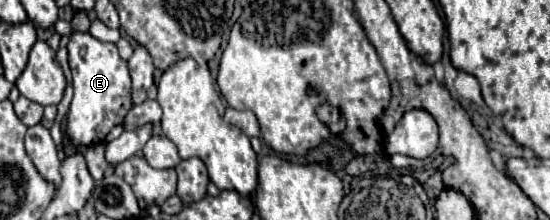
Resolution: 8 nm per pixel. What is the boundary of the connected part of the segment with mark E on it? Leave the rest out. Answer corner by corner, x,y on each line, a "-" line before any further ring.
75,31
69,39
69,67
73,73
73,101
67,113
67,137
75,147
105,143
105,137
131,111
131,77
127,61
117,53
115,43
101,43
89,33

